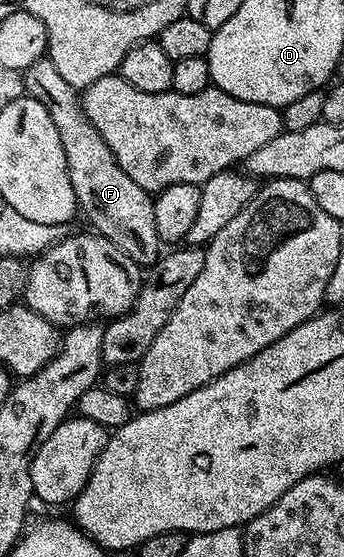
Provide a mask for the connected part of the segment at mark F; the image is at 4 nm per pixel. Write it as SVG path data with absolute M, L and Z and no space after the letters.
M47 56L30 64L30 68L23 71L23 76L25 95L38 100L38 104L42 104L48 109L50 120L54 120L54 128L58 128L58 136L62 136L62 148L66 152L66 168L70 172L70 184L74 188L79 213L88 217L88 222L92 225L89 227L95 233L113 242L122 252L126 252L126 256L130 256L130 260L134 260L137 266L141 268L152 266L162 253L158 228L154 224L153 195L147 190L138 188L138 184L134 184L134 180L130 180L130 176L126 176L126 172L122 172L122 168L116 163L114 152L110 152L110 148L106 144L106 140L102 140L98 128L94 128L94 124L90 124L77 87L66 84L66 80L62 80L62 76L58 76L58 68L54 68L54 64Z

